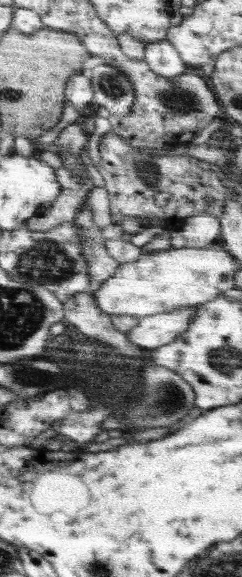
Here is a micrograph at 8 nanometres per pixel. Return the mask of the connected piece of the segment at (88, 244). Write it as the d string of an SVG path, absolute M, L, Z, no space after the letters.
M86 203L82 206L73 223L78 225L79 232L81 232L84 257L87 259L87 270L89 270L87 291L95 293L95 290L103 285L105 280L115 274L120 263L113 260L107 253L101 229L92 223L91 211Z

